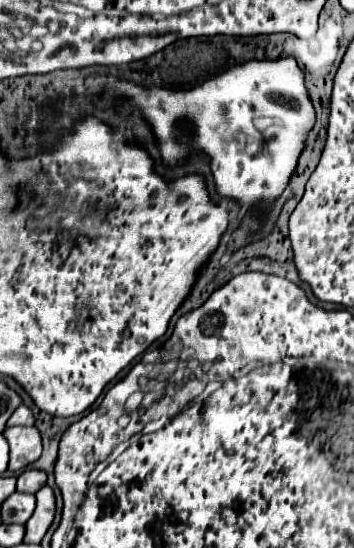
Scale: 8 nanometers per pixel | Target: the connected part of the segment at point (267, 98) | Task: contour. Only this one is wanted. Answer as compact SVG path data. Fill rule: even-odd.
M293 58L263 60L263 62L251 60L241 66L229 68L227 72L203 82L201 86L193 90L183 90L183 92L165 90L165 88L149 88L149 86L135 88L135 84L131 82L115 82L115 84L107 84L107 94L101 106L109 108L113 96L117 94L129 96L139 108L139 112L145 116L145 120L153 126L165 164L177 164L183 156L187 156L189 150L193 150L191 146L195 146L197 150L201 148L211 156L211 172L213 172L219 194L237 198L243 206L253 206L253 204L263 202L263 210L267 210L269 204L287 186L297 166L297 158L305 146L305 136L313 128L313 122L315 122L315 112L313 112L311 100L307 98L307 88L303 84L303 72L299 70ZM179 118L189 118L197 124L195 140L179 140L177 130L175 130L175 122Z

